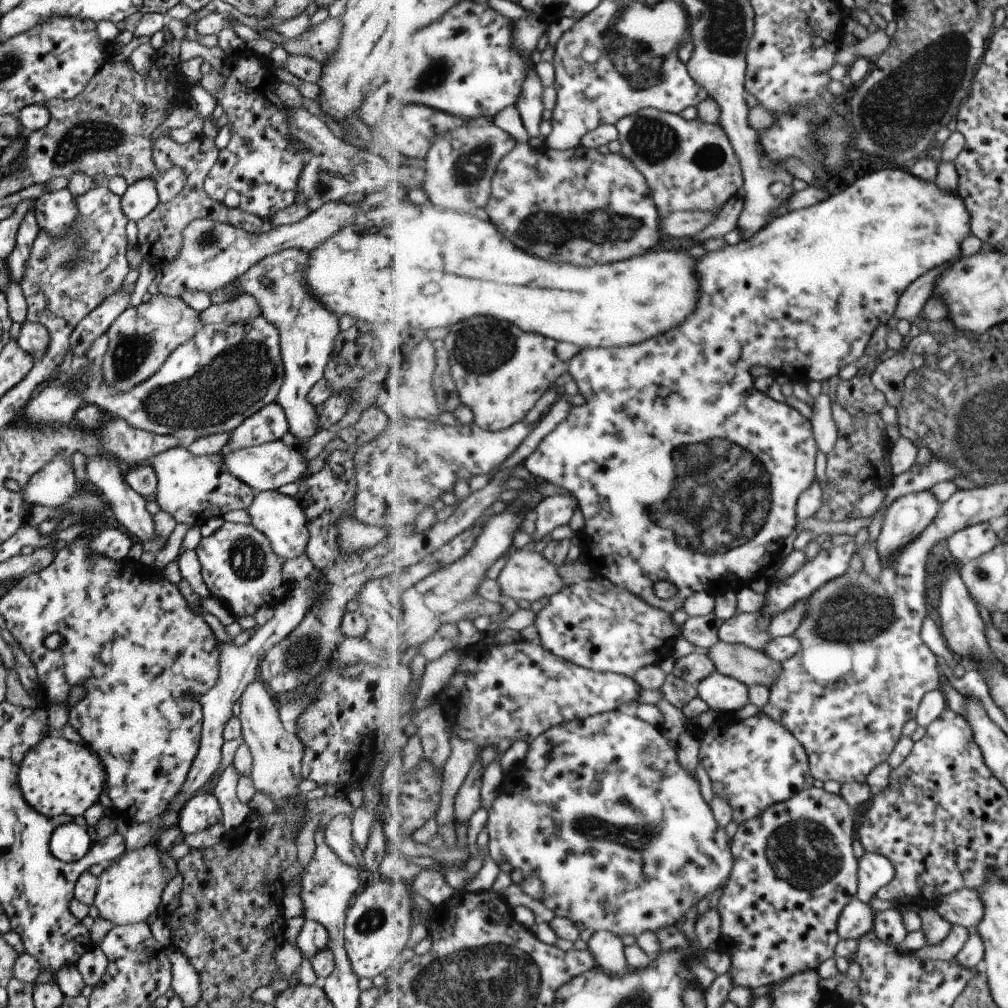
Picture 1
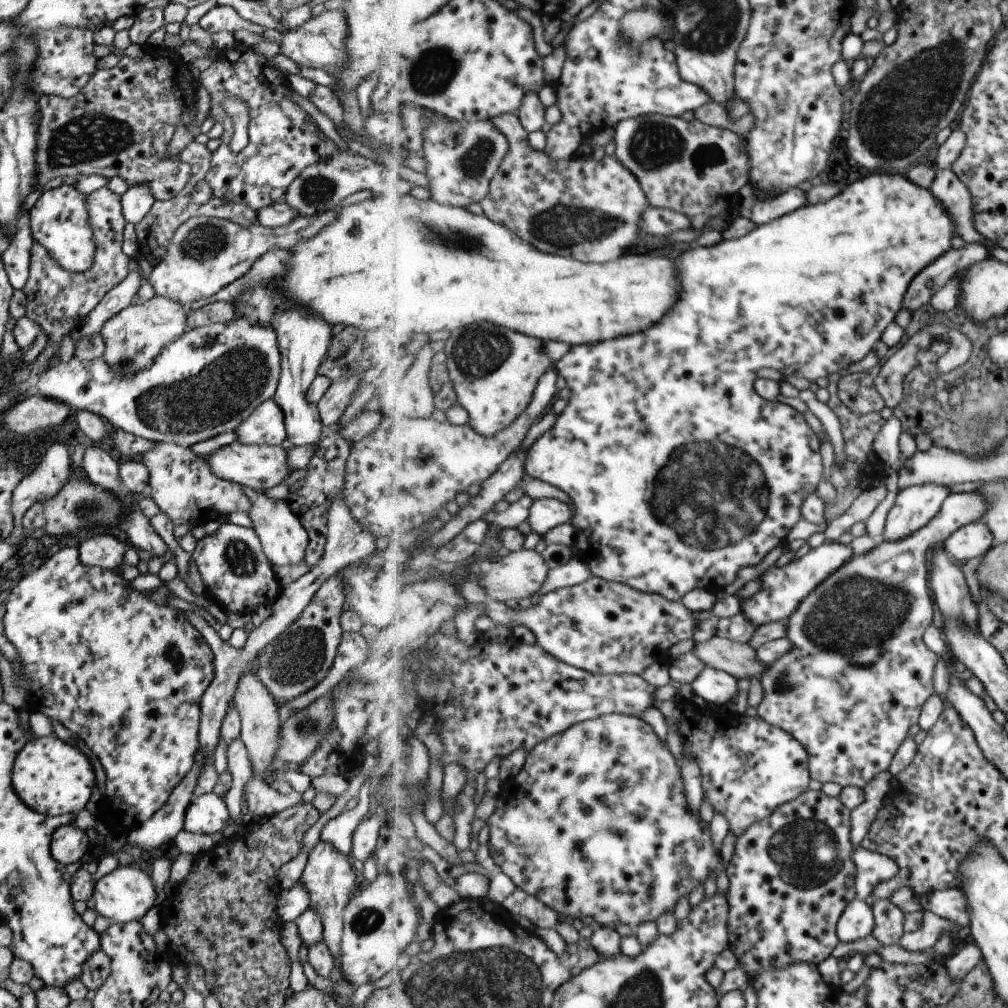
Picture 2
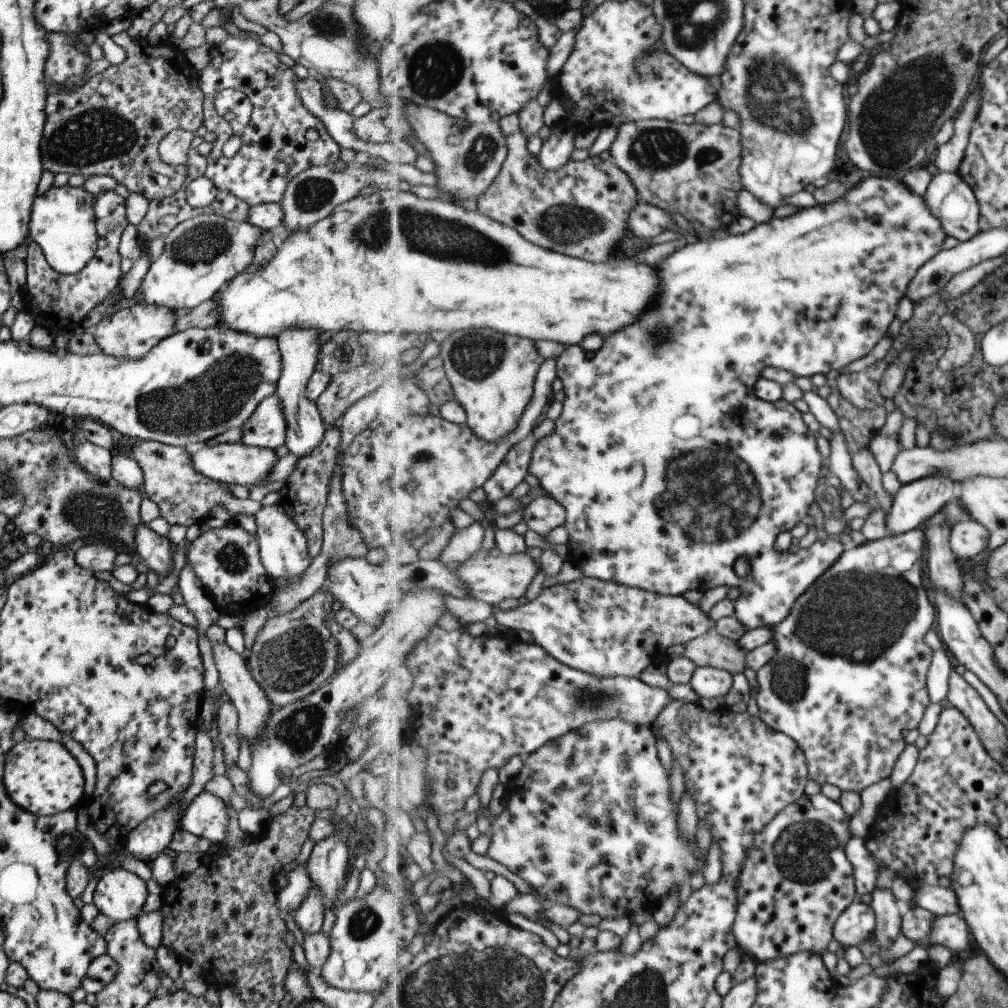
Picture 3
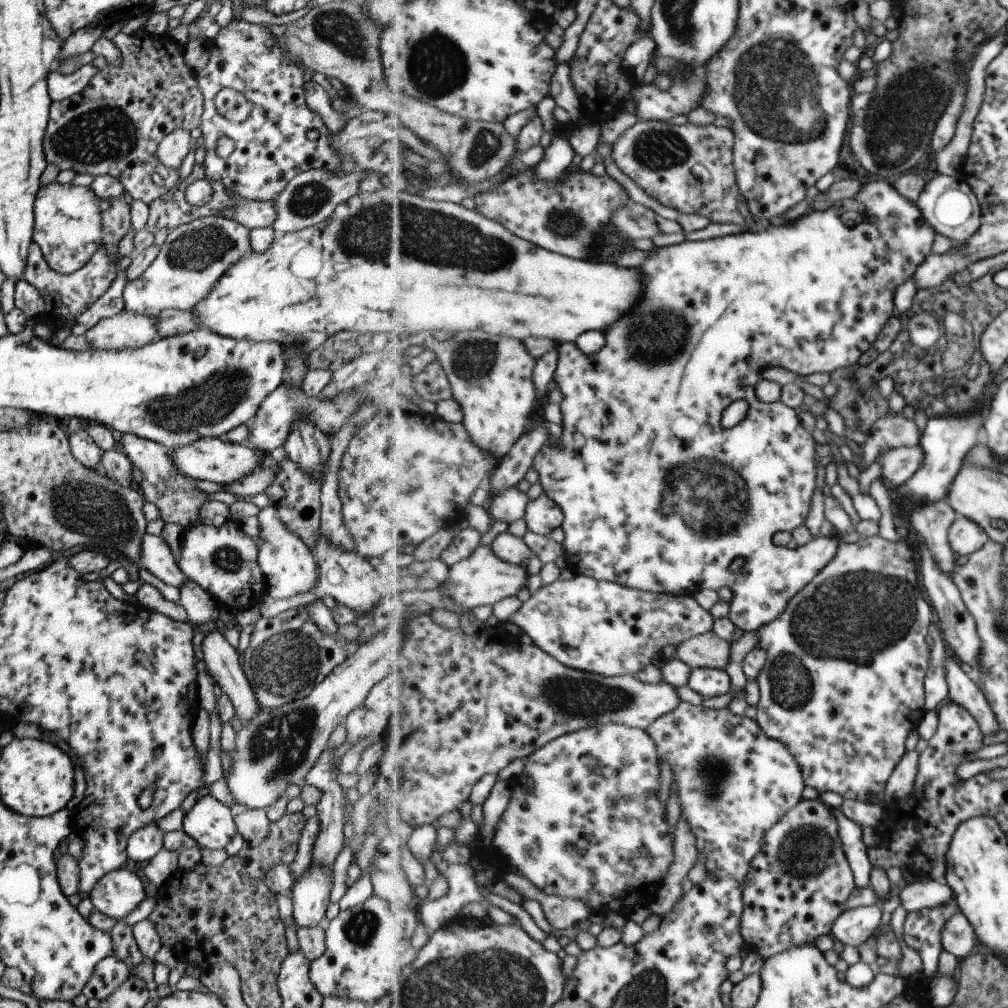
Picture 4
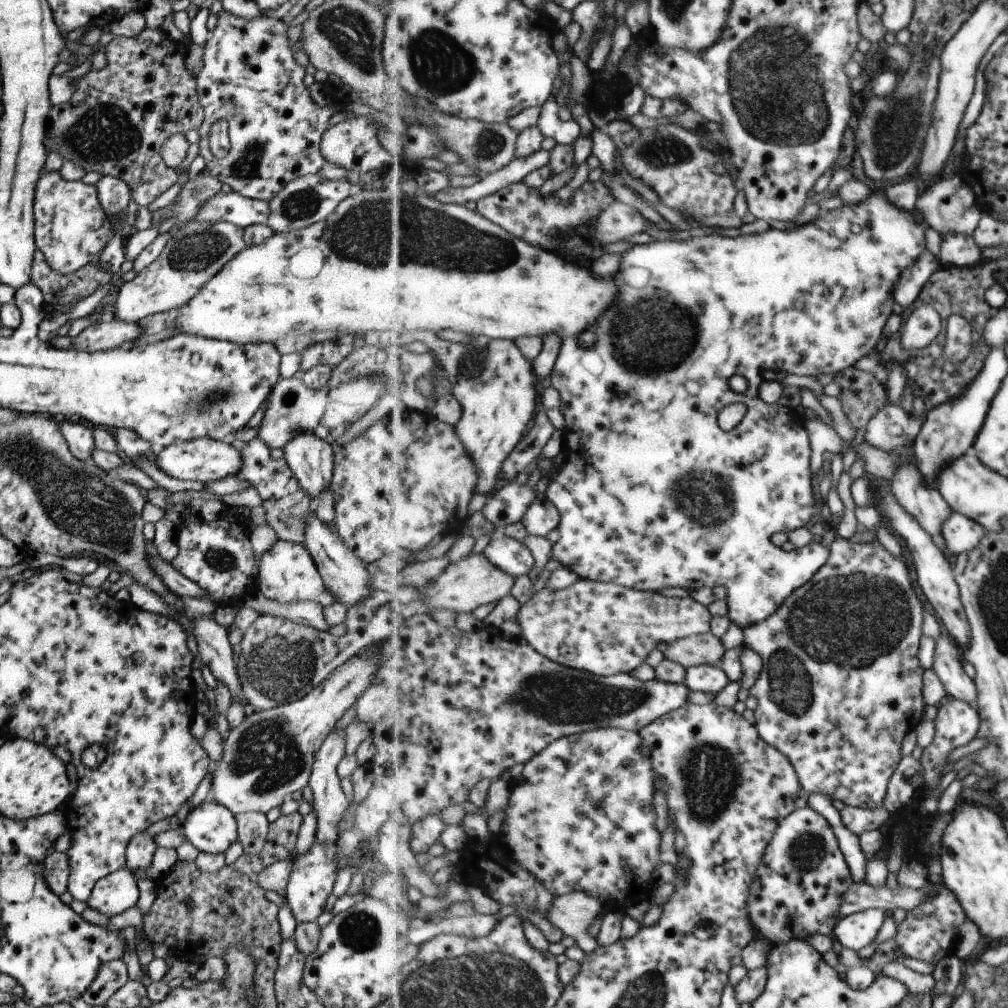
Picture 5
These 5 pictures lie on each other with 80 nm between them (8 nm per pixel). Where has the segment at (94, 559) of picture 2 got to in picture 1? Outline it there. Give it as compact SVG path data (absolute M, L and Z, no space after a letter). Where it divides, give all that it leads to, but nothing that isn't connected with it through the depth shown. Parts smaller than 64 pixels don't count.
M117 528L102 529L88 542L88 547L96 553L113 560L121 560L134 544L133 538Z

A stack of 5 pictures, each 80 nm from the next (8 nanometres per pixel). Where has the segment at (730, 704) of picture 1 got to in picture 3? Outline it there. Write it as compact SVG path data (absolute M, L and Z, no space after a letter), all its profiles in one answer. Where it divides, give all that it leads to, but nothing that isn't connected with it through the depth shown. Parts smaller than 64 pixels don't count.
M699 667L691 686L701 698L723 698L734 685L734 675L715 667Z

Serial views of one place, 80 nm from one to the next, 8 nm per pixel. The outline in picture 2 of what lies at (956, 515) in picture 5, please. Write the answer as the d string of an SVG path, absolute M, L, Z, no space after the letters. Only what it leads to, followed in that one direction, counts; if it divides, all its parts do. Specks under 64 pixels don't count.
M983 520L965 525L944 542L947 552L961 562L983 557L994 545L994 532Z

